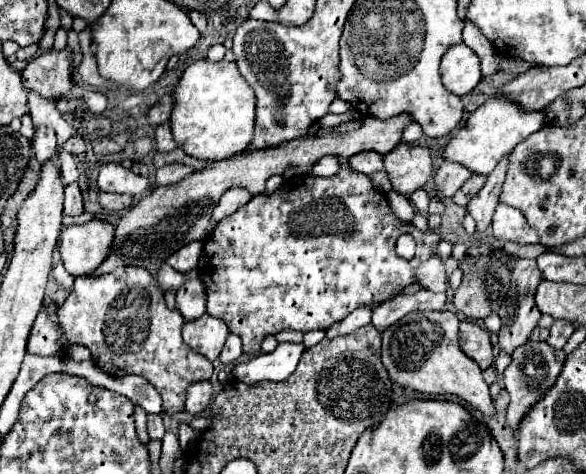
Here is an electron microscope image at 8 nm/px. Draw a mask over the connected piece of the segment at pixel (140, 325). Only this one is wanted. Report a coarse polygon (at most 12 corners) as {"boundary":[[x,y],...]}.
{"boundary":[[146,268],[76,278],[70,344],[184,410],[212,364]]}

